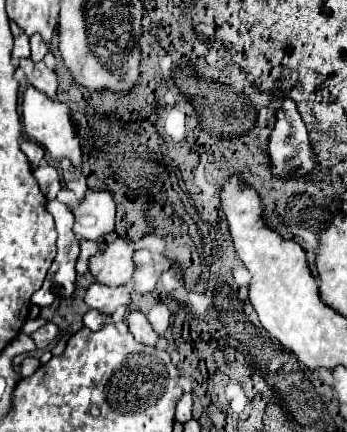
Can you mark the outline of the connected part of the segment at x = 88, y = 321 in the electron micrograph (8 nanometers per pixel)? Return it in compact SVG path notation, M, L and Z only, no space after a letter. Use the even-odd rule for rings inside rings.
M93 309L87 311L85 317L83 317L83 325L85 325L87 329L91 329L91 331L97 331L97 329L101 329L101 327L107 325L107 323L111 323L111 317L105 315L105 313L93 311Z

